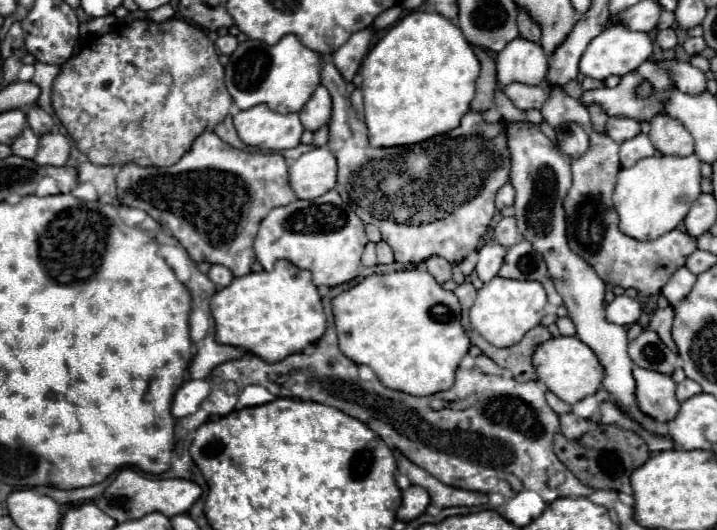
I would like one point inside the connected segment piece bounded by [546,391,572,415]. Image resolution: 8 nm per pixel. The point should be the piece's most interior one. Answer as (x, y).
(558, 405)

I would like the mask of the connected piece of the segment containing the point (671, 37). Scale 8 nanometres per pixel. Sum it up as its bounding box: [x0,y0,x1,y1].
[656,29,678,49]

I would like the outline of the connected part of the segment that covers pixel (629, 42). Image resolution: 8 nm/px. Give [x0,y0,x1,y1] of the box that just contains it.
[580,25,652,79]

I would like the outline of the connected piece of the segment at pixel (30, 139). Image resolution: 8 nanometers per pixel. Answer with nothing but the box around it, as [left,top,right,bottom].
[10,127,38,159]

